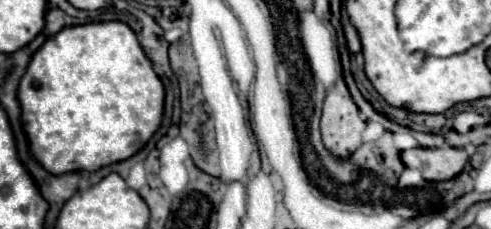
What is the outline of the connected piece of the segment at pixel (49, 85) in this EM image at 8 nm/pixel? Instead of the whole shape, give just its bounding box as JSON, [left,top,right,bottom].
[17,20,165,174]

